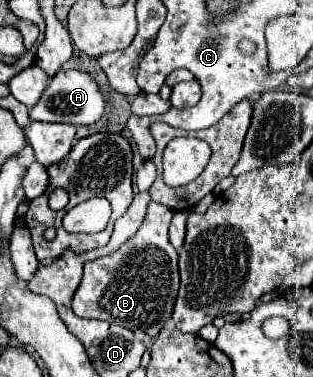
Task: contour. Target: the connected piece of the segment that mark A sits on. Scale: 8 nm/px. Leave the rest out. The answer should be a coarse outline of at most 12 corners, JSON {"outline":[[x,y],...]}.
{"outline":[[58,71],[32,121],[92,125],[106,99],[90,73]]}

